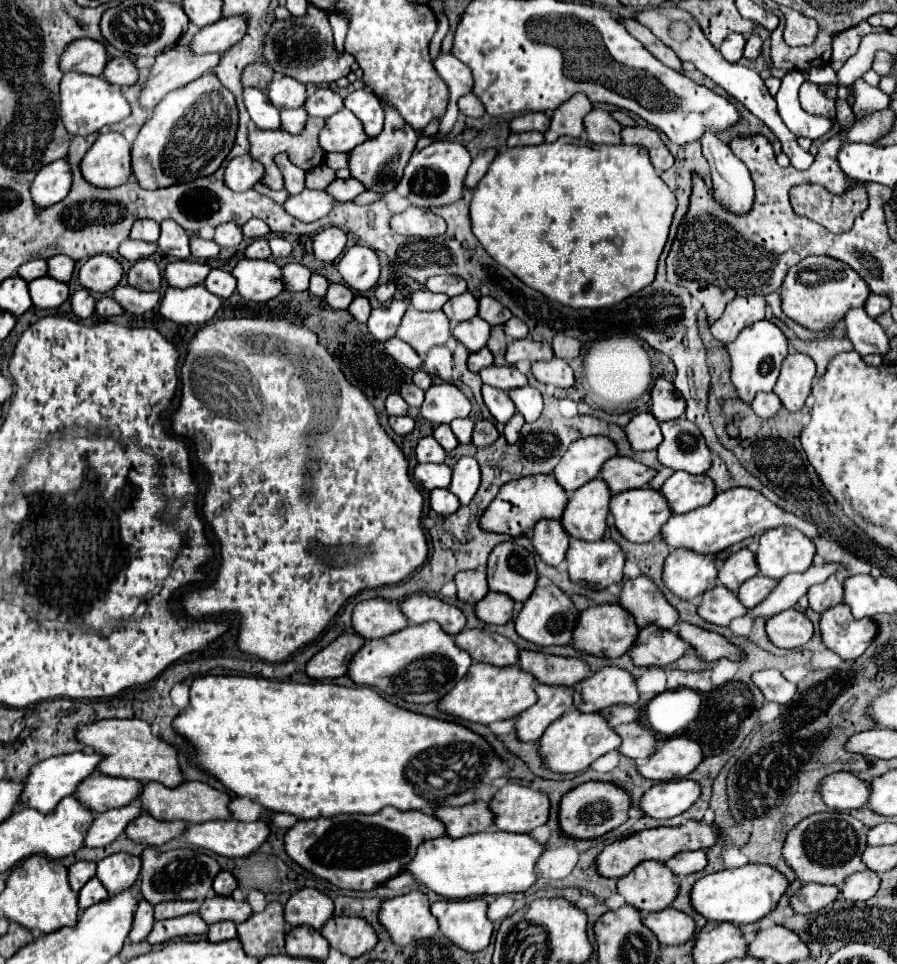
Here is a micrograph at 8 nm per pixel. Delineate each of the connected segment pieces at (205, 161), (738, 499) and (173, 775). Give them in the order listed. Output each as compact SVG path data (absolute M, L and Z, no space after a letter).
M210 70L198 80L170 92L142 126L132 144L132 170L140 186L154 190L214 174L234 146L238 106L234 94Z
M736 486L736 488L720 492L708 506L702 506L698 510L686 512L686 514L674 514L664 524L662 538L668 542L670 548L684 546L684 548L692 548L702 554L716 554L716 552L722 552L734 544L746 540L746 538L752 538L756 534L762 534L762 532L766 532L770 528L778 528L778 526L796 528L802 534L806 534L808 538L818 536L816 526L778 508L766 496L762 496L758 490L746 488L746 486Z
M138 718L132 720L100 720L94 724L84 724L78 728L78 740L90 746L96 752L102 752L106 758L100 762L100 772L108 776L136 778L142 782L160 782L168 788L176 788L184 782L180 770L180 752L174 744L164 742L160 736L150 732L150 724Z

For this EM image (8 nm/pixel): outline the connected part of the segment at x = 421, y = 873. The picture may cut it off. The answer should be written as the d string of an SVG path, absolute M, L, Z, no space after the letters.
M502 830L478 832L462 838L436 838L420 844L416 858L408 864L414 878L446 898L478 898L486 894L524 892L536 882L536 862L544 854L544 846L530 834L514 834Z

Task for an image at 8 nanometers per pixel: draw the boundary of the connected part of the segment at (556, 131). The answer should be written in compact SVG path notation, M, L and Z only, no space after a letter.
M574 94L568 102L558 106L552 114L552 124L544 132L546 142L554 142L560 136L580 136L584 126L582 120L584 116L594 108L590 98L586 94Z

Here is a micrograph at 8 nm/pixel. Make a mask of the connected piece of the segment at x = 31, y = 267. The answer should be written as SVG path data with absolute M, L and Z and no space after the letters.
M36 258L36 260L30 260L26 264L20 266L18 274L24 278L24 280L36 280L40 276L46 276L48 274L48 262L44 258Z

